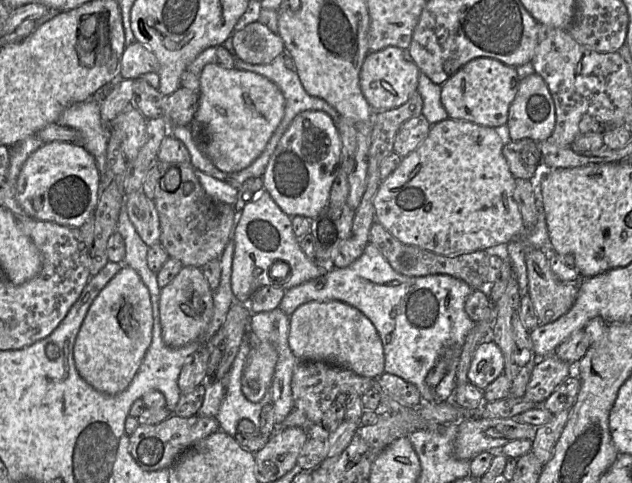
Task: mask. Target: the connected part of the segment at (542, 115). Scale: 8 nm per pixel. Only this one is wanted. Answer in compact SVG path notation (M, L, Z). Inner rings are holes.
M536 72L523 78L509 108L506 138L547 140L555 124L555 104L547 83Z

